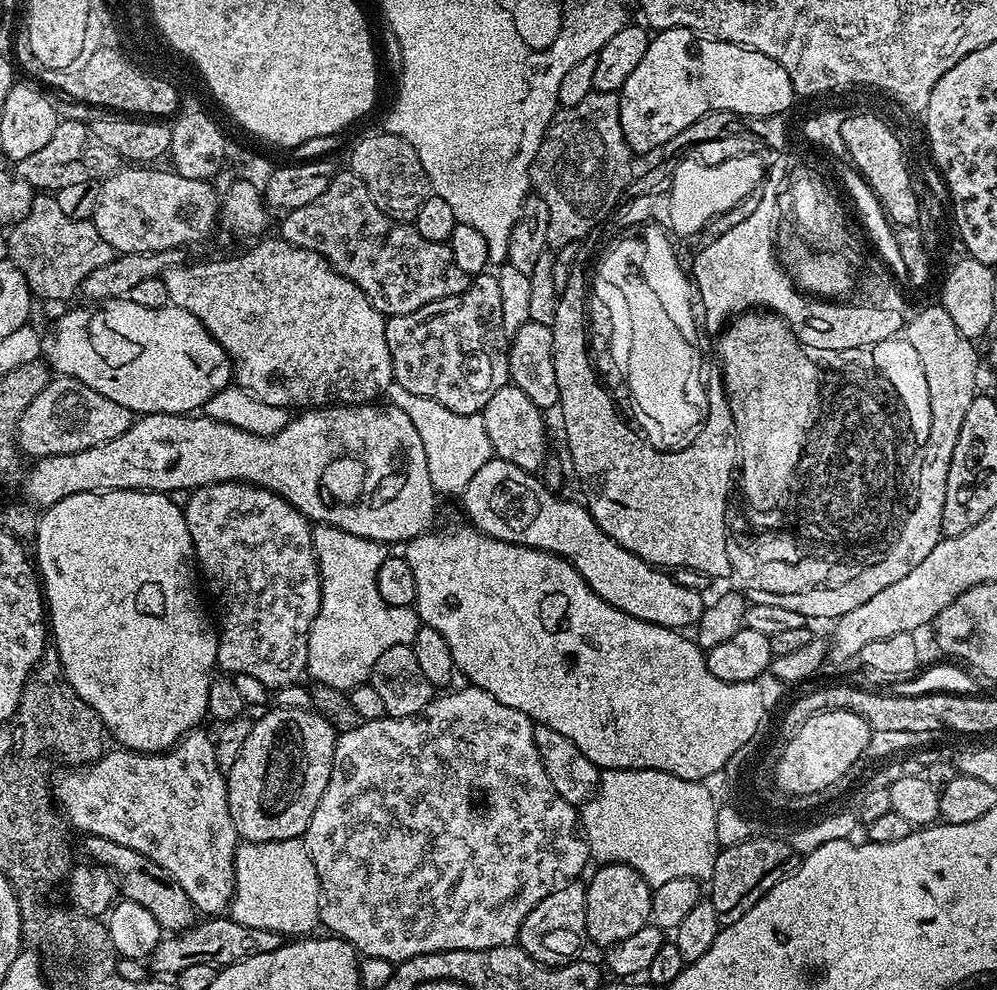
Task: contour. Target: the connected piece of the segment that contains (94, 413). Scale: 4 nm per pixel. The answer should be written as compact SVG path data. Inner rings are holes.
M56 374L46 390L26 406L16 427L16 444L23 455L25 452L31 458L69 456L122 438L122 434L130 430L133 419L134 413L126 410L126 406L102 398L98 390L90 390L90 386L78 378Z

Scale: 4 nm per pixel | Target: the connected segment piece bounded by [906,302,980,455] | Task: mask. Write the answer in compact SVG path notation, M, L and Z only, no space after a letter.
M933 302L906 324L906 340L917 351L925 371L926 385L929 386L930 434L926 448L932 452L954 454L954 442L958 442L958 430L962 430L962 418L966 418L964 396L975 389L976 371L980 360L976 357L977 345L967 340L954 326L950 314L946 314L943 304Z

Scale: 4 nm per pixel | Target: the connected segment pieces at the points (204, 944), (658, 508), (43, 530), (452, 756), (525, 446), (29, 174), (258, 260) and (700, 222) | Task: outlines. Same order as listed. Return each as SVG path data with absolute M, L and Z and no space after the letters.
M221 914L215 918L204 918L184 929L183 932L165 935L152 951L150 968L153 973L169 972L175 974L186 970L186 966L214 964L223 966L242 962L254 954L270 954L278 950L282 936L274 930L254 930L254 926L242 926L242 922Z
M577 262L570 266L570 274L566 286L559 289L560 301L558 302L558 310L554 310L554 322L550 326L554 334L554 378L558 386L558 394L560 395L560 403L558 405L558 412L564 415L564 440L568 443L568 456L572 459L572 468L576 471L576 476L580 479L580 488L584 491L582 497L583 503L588 509L588 513L594 518L594 522L602 529L608 536L614 538L614 542L618 542L626 550L630 550L638 558L642 558L647 564L659 566L664 570L677 570L680 568L692 568L694 571L704 572L706 575L719 578L724 576L728 571L734 568L734 563L730 560L728 549L728 522L726 513L728 511L728 487L730 486L730 470L732 468L732 454L733 454L733 425L734 414L730 414L730 402L724 393L724 378L719 371L713 370L708 373L710 378L710 390L708 395L712 397L712 406L708 409L706 414L706 422L700 425L700 432L695 439L692 448L688 448L687 452L680 453L678 456L659 457L658 455L649 452L645 443L636 441L636 436L632 436L628 432L628 428L623 428L622 424L625 422L623 415L616 416L612 412L612 405L607 404L606 398L601 392L596 389L596 380L590 378L588 372L588 359L582 354L582 346L589 340L590 333L584 322L584 268L583 263Z
M113 490L110 492L83 492L82 494L74 494L70 498L62 498L62 502L51 504L49 508L43 509L42 515L39 517L36 525L36 535L34 543L36 543L36 552L34 548L34 564L38 569L38 575L42 581L42 591L46 601L46 615L50 621L50 636L56 644L54 644L54 651L59 654L60 661L64 667L66 678L70 682L70 686L74 686L74 690L78 694L78 698L82 698L82 702L86 702L86 706L90 706L102 718L105 729L117 740L117 745L123 746L125 749L134 752L167 752L178 743L182 737L193 728L201 727L202 721L208 716L208 707L206 706L206 694L210 694L210 682L212 681L214 673L217 671L218 665L216 663L216 655L218 654L218 646L220 641L218 639L217 629L214 627L214 620L208 617L208 612L204 609L204 600L200 597L201 585L198 583L198 565L196 562L196 551L194 550L194 542L190 538L190 526L186 526L186 518L184 517L183 507L179 503L175 504L171 495L163 492L146 492L143 490Z
M463 686L457 692L445 691L437 695L422 711L406 718L388 716L382 720L365 720L357 728L341 731L336 738L334 766L310 826L302 837L310 862L318 874L320 887L320 924L331 935L356 947L360 956L386 958L393 962L418 958L418 954L430 954L442 950L490 950L494 946L511 944L520 935L520 924L554 890L573 883L576 876L590 864L587 842L581 833L577 809L550 782L546 766L538 754L534 742L534 722L526 714L510 706L502 706L498 698L486 694L486 690Z
M514 383L503 384L494 390L490 402L486 402L483 413L486 426L486 438L490 438L490 446L495 459L505 460L522 470L533 474L539 473L545 467L544 455L548 452L548 434L544 430L545 413Z
M61 119L60 125L54 130L54 135L38 154L30 154L30 158L15 161L14 171L28 183L33 190L43 190L48 194L55 194L59 188L66 186L71 180L74 182L103 181L105 176L112 175L121 167L122 161L98 138L94 138L91 127L80 120Z
M264 238L253 243L251 245L253 248L249 252L244 252L241 256L232 256L229 260L212 260L209 264L185 262L165 270L162 279L166 286L169 305L194 314L194 318L198 318L198 322L206 326L206 330L220 343L222 350L226 350L228 359L232 362L235 383L254 398L258 398L258 402L266 402L266 406L278 406L289 410L311 410L329 407L333 402L336 404L370 404L379 401L394 382L390 346L386 346L386 330L384 329L386 317L378 310L374 310L366 294L362 294L362 290L358 290L354 282L338 274L338 270L334 270L330 262L322 258L322 254L314 250L302 250L279 238L268 239Z
M759 153L727 157L716 164L704 164L696 159L681 159L673 167L675 170L666 200L666 218L672 234L692 236L698 233L710 220L721 217L729 205L736 205L754 183L766 176L765 157Z

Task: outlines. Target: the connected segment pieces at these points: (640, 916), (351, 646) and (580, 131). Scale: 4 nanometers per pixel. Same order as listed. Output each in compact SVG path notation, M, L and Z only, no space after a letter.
M601 863L593 874L592 881L587 881L584 889L586 898L586 926L584 927L587 939L592 940L599 946L607 946L622 942L622 938L630 938L630 934L635 934L637 930L642 930L652 919L651 900L653 887L644 880L644 876L631 866L621 863L603 864Z
M327 526L313 527L312 541L320 564L320 609L310 626L306 672L328 688L351 690L371 677L374 662L390 646L411 644L422 625L415 607L390 606L378 594L378 570L390 555L385 545Z
M593 91L586 98L582 98L582 102L578 102L578 106L570 106L569 108L560 108L556 115L552 118L552 124L546 130L546 134L542 138L542 146L538 146L538 154L532 163L530 173L530 184L534 189L535 195L538 195L546 202L549 211L549 225L547 227L546 238L548 239L547 247L555 250L566 246L567 244L576 244L580 242L583 236L588 236L600 223L607 221L613 213L613 209L621 203L624 191L628 188L628 180L633 179L632 162L634 153L632 147L626 142L626 138L622 134L622 122L620 121L620 98L615 92L597 92Z

